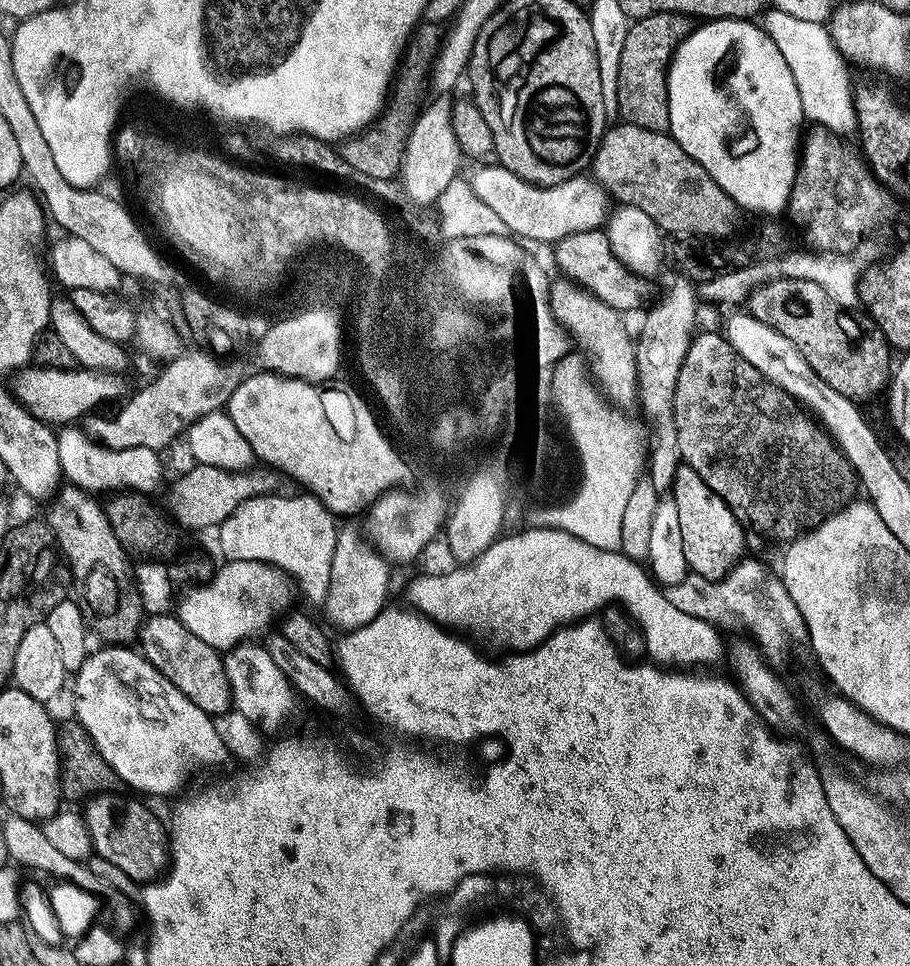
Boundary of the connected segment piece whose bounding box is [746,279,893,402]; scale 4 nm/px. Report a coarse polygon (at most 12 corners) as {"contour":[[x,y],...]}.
{"contour":[[768,281],[746,312],[863,402],[893,353],[817,282]]}

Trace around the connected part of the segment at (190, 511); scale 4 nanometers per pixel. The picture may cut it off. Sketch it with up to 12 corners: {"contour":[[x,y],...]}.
{"contour":[[195,463],[172,488],[177,520],[221,527],[242,502],[275,493],[269,468]]}

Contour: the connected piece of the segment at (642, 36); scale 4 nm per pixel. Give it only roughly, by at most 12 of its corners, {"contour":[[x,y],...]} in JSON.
{"contour":[[689,16],[633,21],[618,62],[617,115],[665,132],[668,65]]}

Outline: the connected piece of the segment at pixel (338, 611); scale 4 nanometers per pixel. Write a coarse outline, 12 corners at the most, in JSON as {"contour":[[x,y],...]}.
{"contour":[[337,529],[322,611],[342,632],[384,610],[391,565]]}

